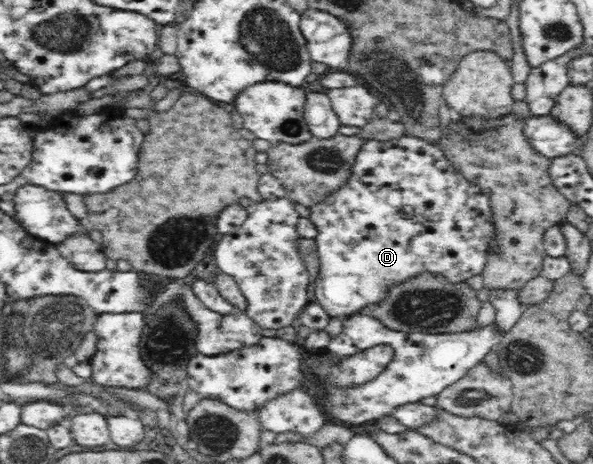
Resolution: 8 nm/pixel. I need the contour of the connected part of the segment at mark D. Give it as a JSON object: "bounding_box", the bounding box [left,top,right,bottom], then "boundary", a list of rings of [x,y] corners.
{"bounding_box":[309,136,489,317],"boundary":[[[404,136],[392,141],[372,141],[364,145],[363,152],[354,167],[354,176],[342,190],[334,192],[322,203],[310,209],[309,218],[318,228],[319,234],[315,237],[319,248],[319,256],[322,257],[323,271],[316,285],[317,303],[320,304],[332,317],[342,313],[353,313],[362,309],[364,305],[376,302],[385,293],[385,286],[390,282],[402,282],[421,270],[428,270],[446,277],[452,283],[466,282],[474,275],[481,275],[485,265],[485,247],[488,246],[489,225],[488,225],[488,198],[482,194],[480,188],[476,187],[447,160],[447,155],[441,150],[426,141],[416,139],[412,136]]]}

